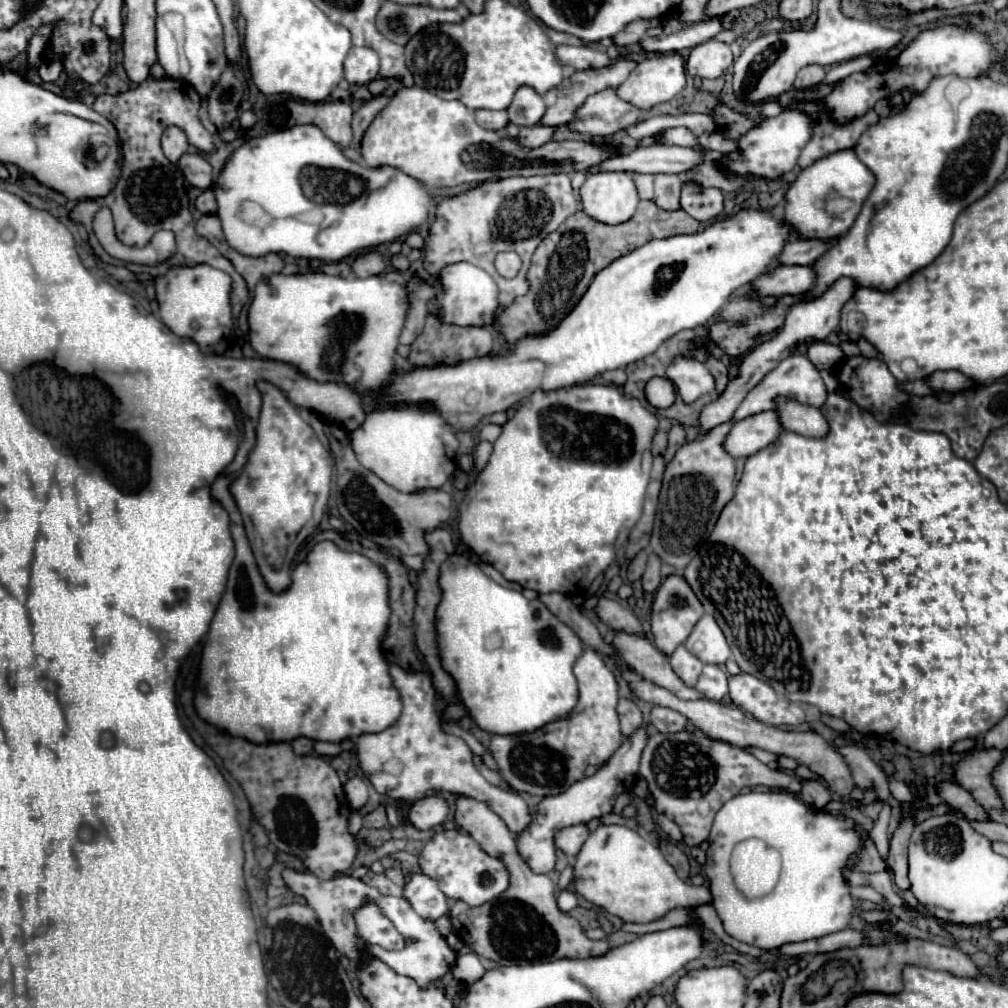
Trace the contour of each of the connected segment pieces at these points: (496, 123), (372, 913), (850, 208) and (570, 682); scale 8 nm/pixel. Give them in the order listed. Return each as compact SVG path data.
M478 109L476 123L482 129L504 129L508 125L508 113L506 111L490 111L490 109Z
M368 903L356 911L356 929L362 941L370 945L382 945L392 947L392 950L400 950L410 941L394 927L394 923L382 915L380 907L376 903Z
M846 149L844 153L832 153L798 173L784 197L784 219L802 239L832 239L834 231L836 237L840 237L854 223L872 185L872 173L860 163L860 159L856 159L852 149Z
M456 553L442 563L438 585L442 591L436 607L440 661L444 671L454 677L470 719L482 731L530 733L572 711L578 697L572 665L584 645L568 625L552 617L542 601L530 601L522 593L494 583Z

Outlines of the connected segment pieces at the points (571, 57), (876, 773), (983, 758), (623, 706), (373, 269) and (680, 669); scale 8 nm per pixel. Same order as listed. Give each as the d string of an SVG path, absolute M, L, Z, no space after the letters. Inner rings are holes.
M558 45L556 47L556 57L562 65L574 65L576 69L596 67L596 49L592 49L592 47ZM588 53L590 53L590 65L588 65Z
M842 745L842 747L838 747L838 751L844 757L844 761L848 763L856 787L860 787L860 789L872 787L876 791L876 795L878 795L880 801L890 799L886 775L870 759L870 755L866 753L864 747L858 747L858 745Z
M976 749L954 765L954 781L964 787L984 809L1002 809L1000 797L990 783L990 771L1000 757L1002 751L998 749Z
M620 699L620 703L618 703L618 715L620 715L620 727L622 727L622 735L624 737L630 737L636 729L640 729L640 725L642 725L642 713L636 707L634 701Z
M372 251L372 253L366 253L366 255L360 255L354 265L352 265L352 271L356 277L370 277L370 275L378 275L384 271L384 261L382 257Z
M680 645L672 655L670 655L670 665L674 669L674 673L686 683L686 685L696 685L702 669L704 669L704 663L692 655L684 645Z

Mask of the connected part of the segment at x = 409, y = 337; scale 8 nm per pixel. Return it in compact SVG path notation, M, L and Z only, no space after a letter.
M412 279L406 287L410 293L410 307L408 307L408 319L404 323L404 331L400 335L402 345L410 345L422 333L424 321L432 309L430 299L434 297L434 287L428 283L420 283Z

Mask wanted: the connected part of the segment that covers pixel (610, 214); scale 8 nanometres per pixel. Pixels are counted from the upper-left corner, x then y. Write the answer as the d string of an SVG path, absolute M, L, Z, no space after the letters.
M592 173L580 187L584 213L608 225L628 221L638 209L638 191L630 173Z

